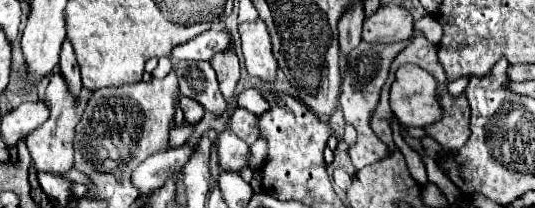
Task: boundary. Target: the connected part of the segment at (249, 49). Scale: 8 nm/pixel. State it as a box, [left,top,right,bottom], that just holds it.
[239,19,277,81]

